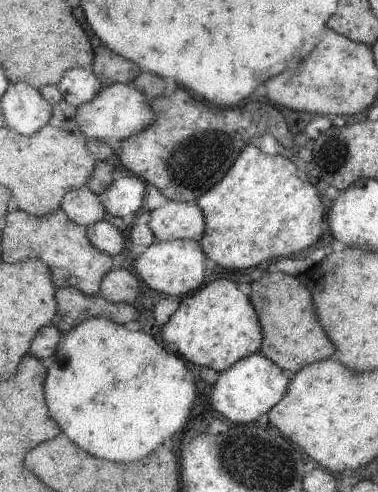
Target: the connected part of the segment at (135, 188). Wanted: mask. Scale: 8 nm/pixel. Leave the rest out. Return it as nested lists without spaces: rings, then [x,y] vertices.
[[[137,175],[118,176],[101,195],[107,212],[115,216],[135,215],[139,208],[145,207],[147,182]]]

